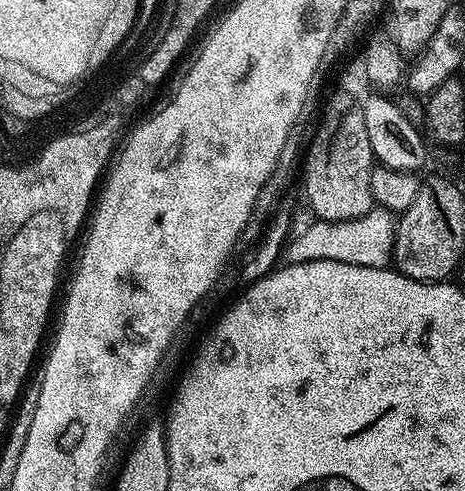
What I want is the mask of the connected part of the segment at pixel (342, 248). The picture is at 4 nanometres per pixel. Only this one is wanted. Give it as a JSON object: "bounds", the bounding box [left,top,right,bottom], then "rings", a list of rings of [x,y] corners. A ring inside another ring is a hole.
{"bounds":[284,206,396,267],"rings":[[[378,206],[356,221],[332,222],[315,219],[311,223],[286,244],[284,258],[288,264],[334,260],[336,263],[358,264],[360,267],[387,267],[391,263],[396,222],[389,210]]]}

